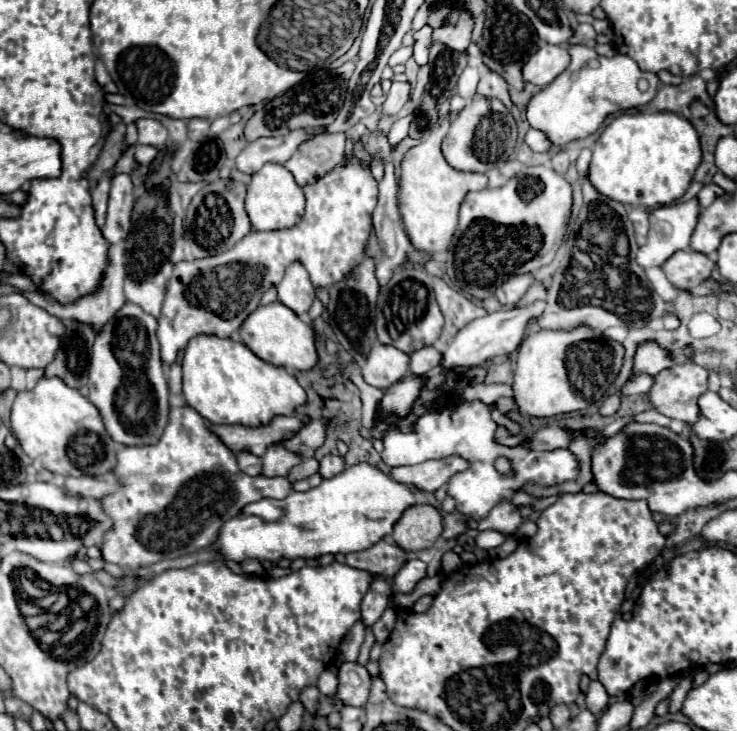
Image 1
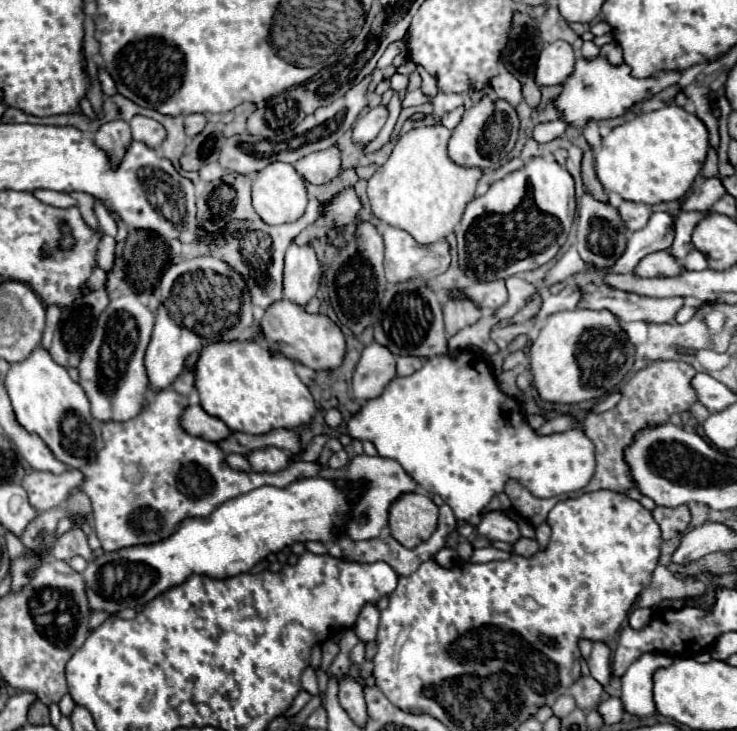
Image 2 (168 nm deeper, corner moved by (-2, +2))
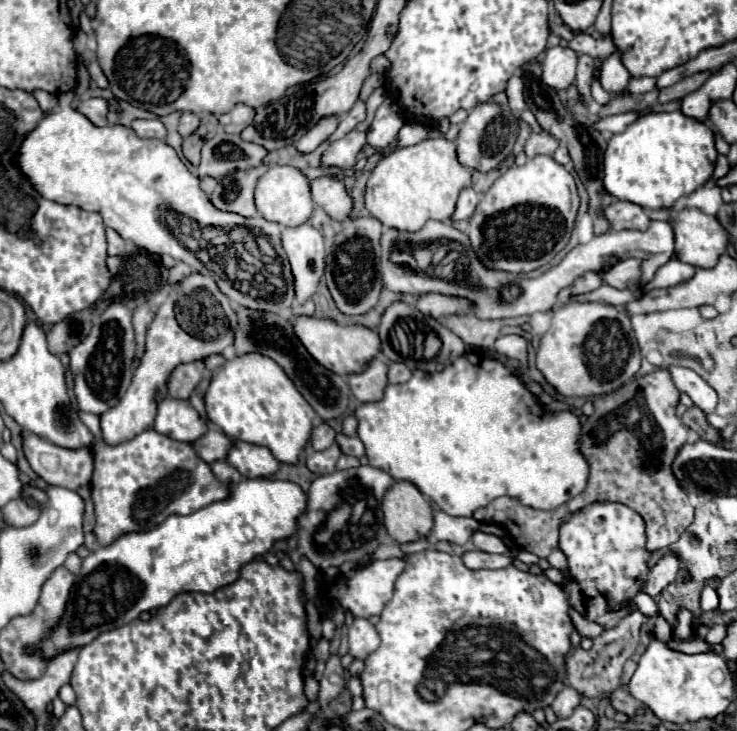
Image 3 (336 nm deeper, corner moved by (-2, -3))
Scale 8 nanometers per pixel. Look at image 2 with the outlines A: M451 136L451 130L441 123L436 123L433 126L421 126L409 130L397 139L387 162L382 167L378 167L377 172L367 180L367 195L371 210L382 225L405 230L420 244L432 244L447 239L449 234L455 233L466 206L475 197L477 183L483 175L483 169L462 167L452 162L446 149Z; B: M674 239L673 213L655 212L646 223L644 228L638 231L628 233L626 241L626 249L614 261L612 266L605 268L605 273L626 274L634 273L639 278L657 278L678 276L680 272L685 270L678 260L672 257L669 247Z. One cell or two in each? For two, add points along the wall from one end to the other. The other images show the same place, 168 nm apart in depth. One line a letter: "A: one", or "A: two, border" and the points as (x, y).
A: one
B: two, border (668, 249), (651, 251), (644, 255), (637, 262), (633, 272)

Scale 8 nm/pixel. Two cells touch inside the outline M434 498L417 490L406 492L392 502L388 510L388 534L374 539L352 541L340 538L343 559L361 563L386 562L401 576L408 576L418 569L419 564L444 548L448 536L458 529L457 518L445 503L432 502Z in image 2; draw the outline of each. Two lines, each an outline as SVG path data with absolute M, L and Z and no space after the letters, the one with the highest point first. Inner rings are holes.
M420 490L398 496L388 510L388 534L406 548L428 540L439 519L439 504L432 500L432 496Z
M440 503L436 531L433 532L428 540L423 541L414 548L402 546L402 544L391 537L390 534L386 534L387 538L384 538L385 535L382 535L368 540L352 541L350 539L340 538L338 541L344 553L343 559L361 563L386 562L386 564L394 568L394 571L401 577L412 574L412 572L418 569L419 564L422 564L422 562L425 562L425 560L437 554L441 548L444 548L449 534L455 529L458 529L457 518L455 518L452 510L447 504Z

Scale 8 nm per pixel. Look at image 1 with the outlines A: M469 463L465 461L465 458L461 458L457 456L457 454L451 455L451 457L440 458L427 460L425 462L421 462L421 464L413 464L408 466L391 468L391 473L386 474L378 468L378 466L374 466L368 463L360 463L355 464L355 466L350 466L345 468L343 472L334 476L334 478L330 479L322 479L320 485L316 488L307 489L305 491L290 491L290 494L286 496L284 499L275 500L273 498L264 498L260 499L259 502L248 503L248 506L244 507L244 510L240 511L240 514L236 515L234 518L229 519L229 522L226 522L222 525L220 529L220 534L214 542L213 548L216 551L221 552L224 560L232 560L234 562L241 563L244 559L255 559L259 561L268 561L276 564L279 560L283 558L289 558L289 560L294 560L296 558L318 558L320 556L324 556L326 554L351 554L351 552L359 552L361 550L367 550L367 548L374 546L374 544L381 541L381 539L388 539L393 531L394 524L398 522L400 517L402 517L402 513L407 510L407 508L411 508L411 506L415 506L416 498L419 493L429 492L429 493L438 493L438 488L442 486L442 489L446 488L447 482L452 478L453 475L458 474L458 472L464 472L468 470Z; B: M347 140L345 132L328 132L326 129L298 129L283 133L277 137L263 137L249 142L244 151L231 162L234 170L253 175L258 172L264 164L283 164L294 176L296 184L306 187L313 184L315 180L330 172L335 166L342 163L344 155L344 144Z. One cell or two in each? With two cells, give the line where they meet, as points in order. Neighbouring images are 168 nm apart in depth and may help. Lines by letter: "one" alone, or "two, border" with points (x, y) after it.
A: two, border (388, 474), (397, 481), (419, 492)
B: two, border (319, 130), (303, 141), (283, 165)

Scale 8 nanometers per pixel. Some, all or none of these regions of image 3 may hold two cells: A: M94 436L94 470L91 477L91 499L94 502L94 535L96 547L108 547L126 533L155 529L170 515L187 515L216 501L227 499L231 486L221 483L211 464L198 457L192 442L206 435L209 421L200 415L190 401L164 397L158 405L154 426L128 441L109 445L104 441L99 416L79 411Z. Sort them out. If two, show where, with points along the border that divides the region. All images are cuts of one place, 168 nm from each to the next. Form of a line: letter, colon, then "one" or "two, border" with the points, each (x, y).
A: two, border (153, 429), (176, 440), (187, 441), (191, 444)

